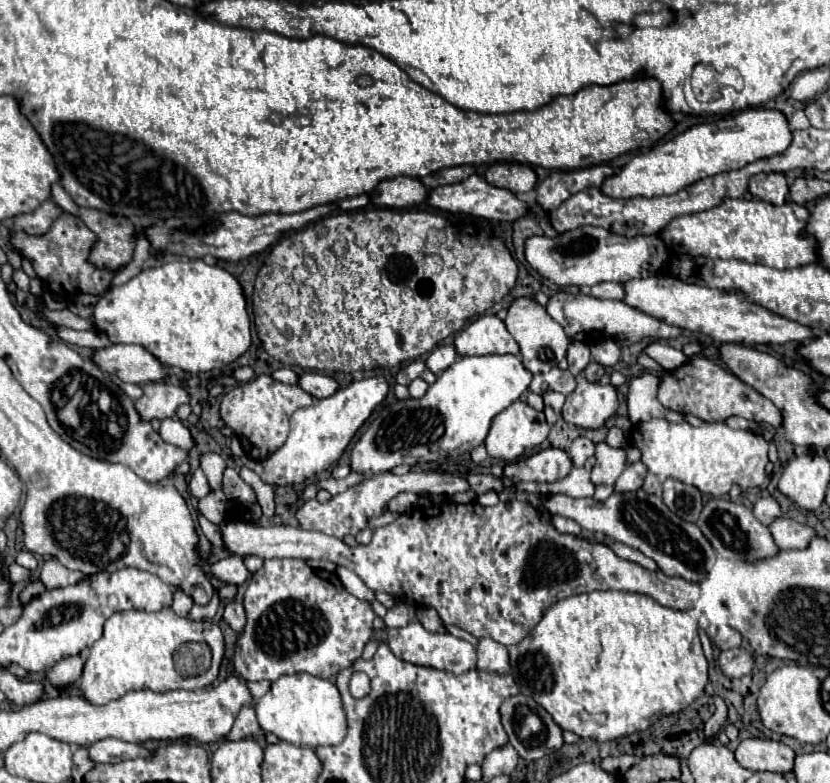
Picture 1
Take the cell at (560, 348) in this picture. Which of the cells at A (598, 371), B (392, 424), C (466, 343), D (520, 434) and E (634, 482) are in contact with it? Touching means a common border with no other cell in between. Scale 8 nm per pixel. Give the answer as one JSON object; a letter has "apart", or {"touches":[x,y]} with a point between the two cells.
{"A":"apart","B":{"touches":[525,366]},"C":{"touches":[512,336]},"D":"apart","E":"apart"}

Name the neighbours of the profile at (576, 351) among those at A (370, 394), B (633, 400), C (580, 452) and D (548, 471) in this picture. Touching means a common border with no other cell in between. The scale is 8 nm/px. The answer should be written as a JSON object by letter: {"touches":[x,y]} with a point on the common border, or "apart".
{"A":"apart","B":"apart","C":"apart","D":"apart"}

